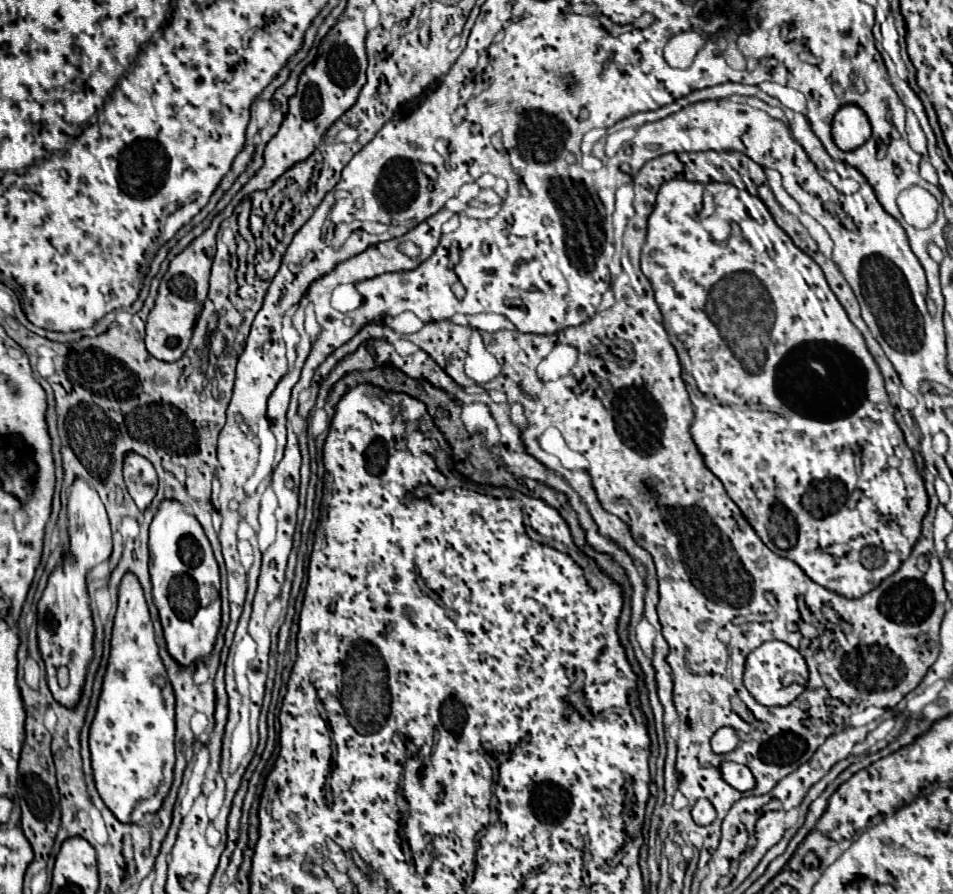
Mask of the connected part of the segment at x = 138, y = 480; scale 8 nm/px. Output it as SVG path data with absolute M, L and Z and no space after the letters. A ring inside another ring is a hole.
M128 452L124 456L123 478L128 493L137 507L144 510L158 490L158 476L148 458Z

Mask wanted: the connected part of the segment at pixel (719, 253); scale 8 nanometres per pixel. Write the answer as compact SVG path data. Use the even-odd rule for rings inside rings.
M670 180L670 182L662 184L656 206L648 219L646 244L642 248L642 272L654 288L656 302L662 310L664 320L668 322L672 332L684 342L684 346L692 358L692 376L698 384L698 394L690 396L692 404L694 404L694 424L692 424L690 432L694 436L698 450L704 456L706 466L722 480L728 496L744 512L744 516L748 518L748 522L752 524L752 528L756 530L760 540L770 550L796 562L806 572L806 576L810 576L820 586L824 586L832 592L838 592L846 598L860 598L860 596L868 594L870 590L874 590L886 576L894 574L900 568L900 564L910 556L912 546L920 538L922 518L928 510L928 496L926 496L924 480L918 474L912 452L904 442L898 422L894 420L894 408L888 402L884 378L882 378L872 354L868 352L860 330L850 322L850 318L846 316L838 298L830 290L822 268L808 254L804 254L800 248L794 246L790 236L774 222L766 204L758 196L750 196L748 190L738 190L732 184L728 184L728 186L716 184L714 214L700 220L702 194L708 188L710 186L706 186L706 184L688 182L688 180ZM736 298L754 298L754 318L750 316L750 312L748 314L734 312L732 304ZM758 298L772 298L772 300L766 302L766 306L758 306L760 304ZM816 418L826 420L826 424L830 424L830 428L816 428L814 426Z

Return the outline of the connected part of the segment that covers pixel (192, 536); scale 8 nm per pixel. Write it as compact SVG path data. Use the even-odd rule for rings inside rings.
M162 500L150 524L148 568L168 652L184 666L196 664L198 658L208 658L220 628L220 574L204 528L194 514L184 512L178 500Z

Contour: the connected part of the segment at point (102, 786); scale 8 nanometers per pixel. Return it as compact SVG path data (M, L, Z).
M126 572L122 576L118 588L118 612L114 616L110 658L96 716L90 724L90 752L96 788L104 804L114 812L120 822L136 824L144 818L144 814L154 814L160 810L172 786L174 770L174 692L170 688L162 658L158 656L158 644L154 640L154 628L148 604L142 594L142 586L132 572Z

